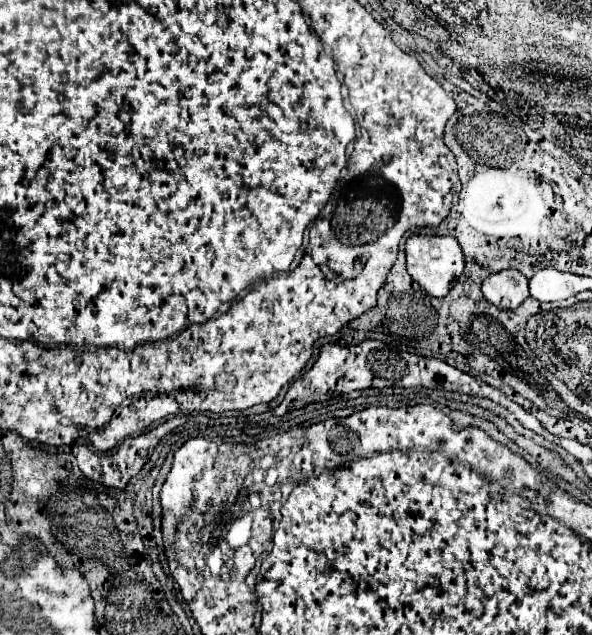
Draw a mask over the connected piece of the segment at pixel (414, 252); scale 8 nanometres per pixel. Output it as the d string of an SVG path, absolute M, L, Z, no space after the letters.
M411 235L405 243L407 273L433 297L445 297L463 273L463 253L459 243L447 235Z

